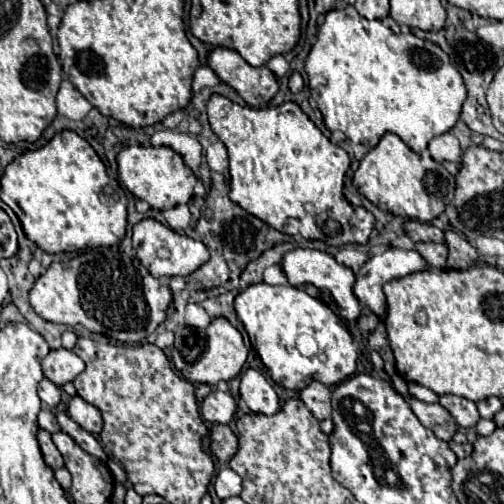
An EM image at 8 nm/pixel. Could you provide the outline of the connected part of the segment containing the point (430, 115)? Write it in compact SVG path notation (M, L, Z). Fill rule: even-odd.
M348 5L344 9L332 9L326 13L318 30L318 41L306 59L308 87L316 91L324 123L330 131L342 131L352 143L364 143L376 147L384 133L398 135L412 151L422 153L428 141L436 135L450 131L460 119L466 89L460 73L452 65L450 57L432 41L418 39L416 35L398 35L398 53L390 49L388 41L394 31L384 27L382 21L368 21Z

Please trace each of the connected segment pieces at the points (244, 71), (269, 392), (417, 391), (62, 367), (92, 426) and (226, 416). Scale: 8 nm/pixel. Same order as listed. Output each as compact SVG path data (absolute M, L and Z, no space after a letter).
M214 47L208 55L208 65L220 81L236 89L252 107L266 107L278 91L278 81L266 65L252 67L234 49Z
M248 369L242 375L240 383L240 397L246 403L246 407L254 413L264 413L264 415L274 415L280 407L278 395L274 387L266 381L266 377L254 369Z
M408 382L408 392L409 394L421 401L426 403L437 403L439 402L439 396L434 393L432 390L421 386L418 383Z
M56 349L50 351L42 361L42 371L52 383L64 385L68 381L74 381L74 377L84 371L84 361L74 351Z
M80 395L72 397L70 405L68 405L68 415L86 431L90 431L92 435L98 435L102 431L102 415L100 409L96 409L92 403L84 401Z
M214 389L200 405L200 413L210 423L230 423L236 411L236 401L230 393Z

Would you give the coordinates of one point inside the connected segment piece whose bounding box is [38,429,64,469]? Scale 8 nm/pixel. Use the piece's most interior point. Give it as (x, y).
(53, 457)

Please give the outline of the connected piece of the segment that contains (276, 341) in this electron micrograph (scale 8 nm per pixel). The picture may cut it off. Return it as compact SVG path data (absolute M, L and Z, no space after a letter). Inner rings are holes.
M258 283L240 291L234 299L234 309L242 321L252 347L258 351L262 363L268 367L270 377L278 381L284 389L304 389L308 381L320 381L328 387L338 385L356 371L358 349L350 331L334 315L330 307L322 301L310 297L304 289ZM298 335L312 335L320 347L320 353L314 357L304 357L294 347Z

